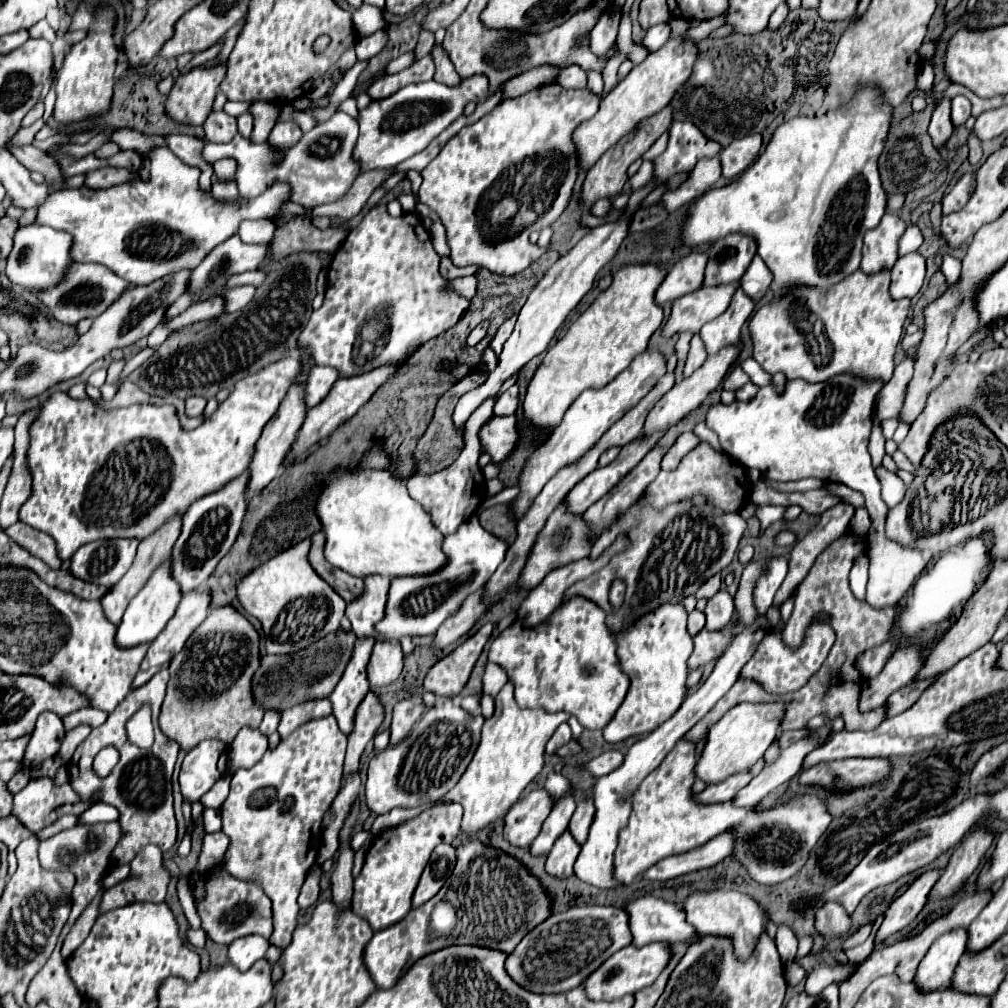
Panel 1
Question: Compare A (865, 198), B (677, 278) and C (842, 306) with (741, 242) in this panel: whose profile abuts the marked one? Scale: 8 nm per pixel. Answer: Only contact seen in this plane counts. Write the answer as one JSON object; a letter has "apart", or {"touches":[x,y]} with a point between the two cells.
{"A":{"touches":[734,234]},"B":{"touches":[705,266]},"C":"apart"}

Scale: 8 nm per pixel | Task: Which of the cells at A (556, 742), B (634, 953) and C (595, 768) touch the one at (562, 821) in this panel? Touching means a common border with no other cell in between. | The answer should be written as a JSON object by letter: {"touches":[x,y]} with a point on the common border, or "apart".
{"A":"apart","B":"apart","C":"apart"}

